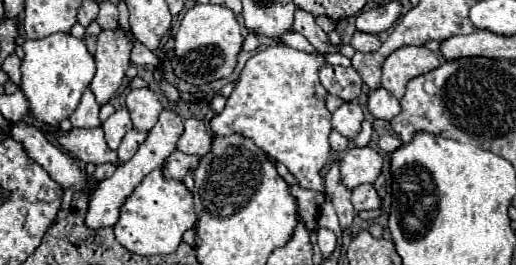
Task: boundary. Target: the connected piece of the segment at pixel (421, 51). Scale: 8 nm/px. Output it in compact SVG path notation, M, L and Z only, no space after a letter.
M403 46L395 50L391 56L387 56L383 64L383 76L381 76L383 88L401 100L405 94L405 86L411 78L427 74L435 70L439 64L441 64L439 56L427 50L425 46L421 48Z

